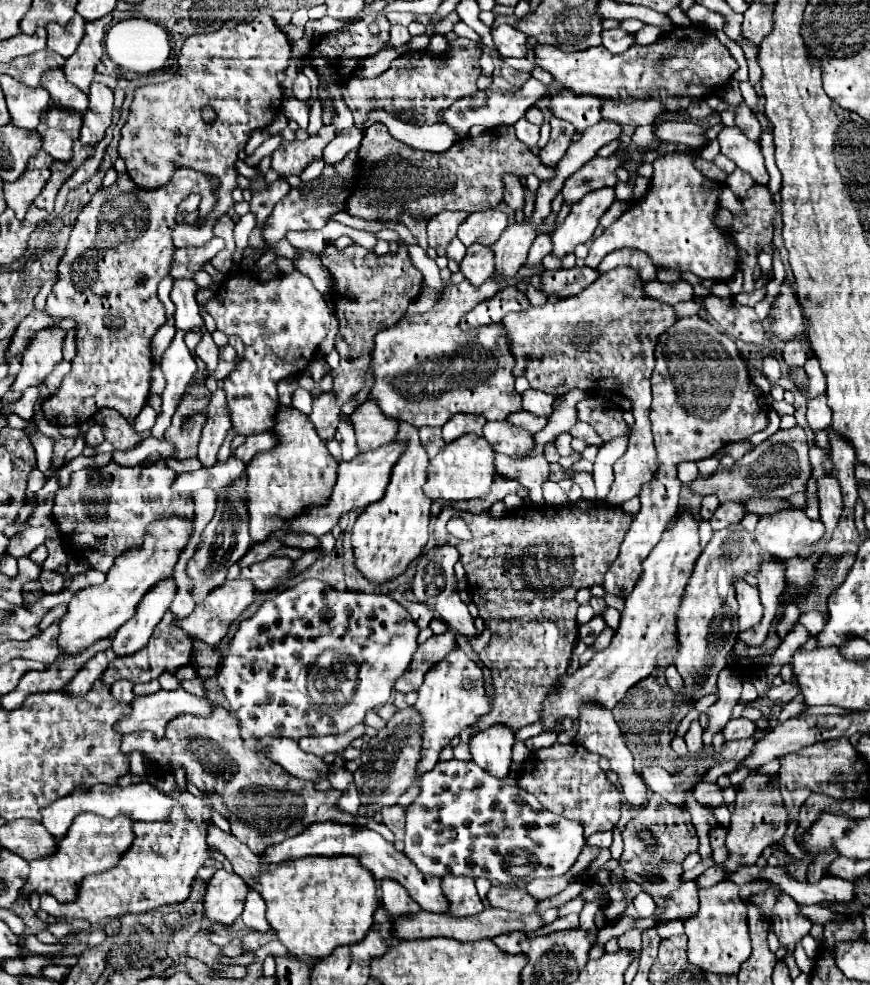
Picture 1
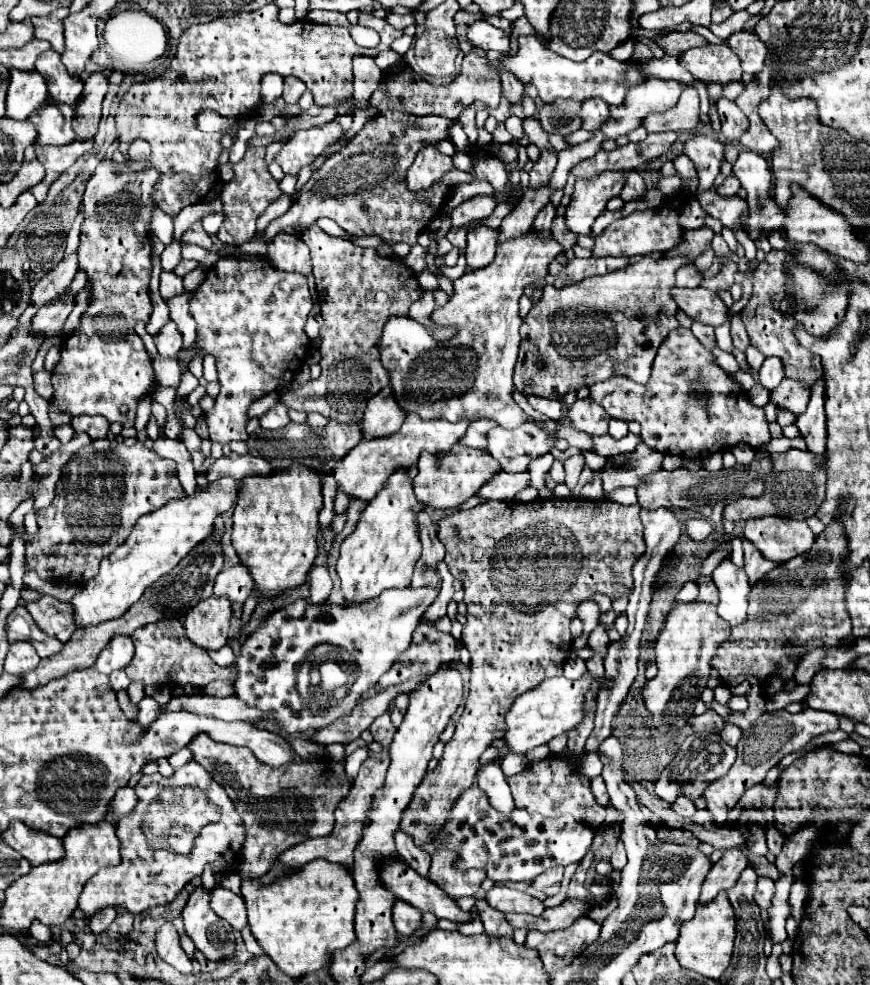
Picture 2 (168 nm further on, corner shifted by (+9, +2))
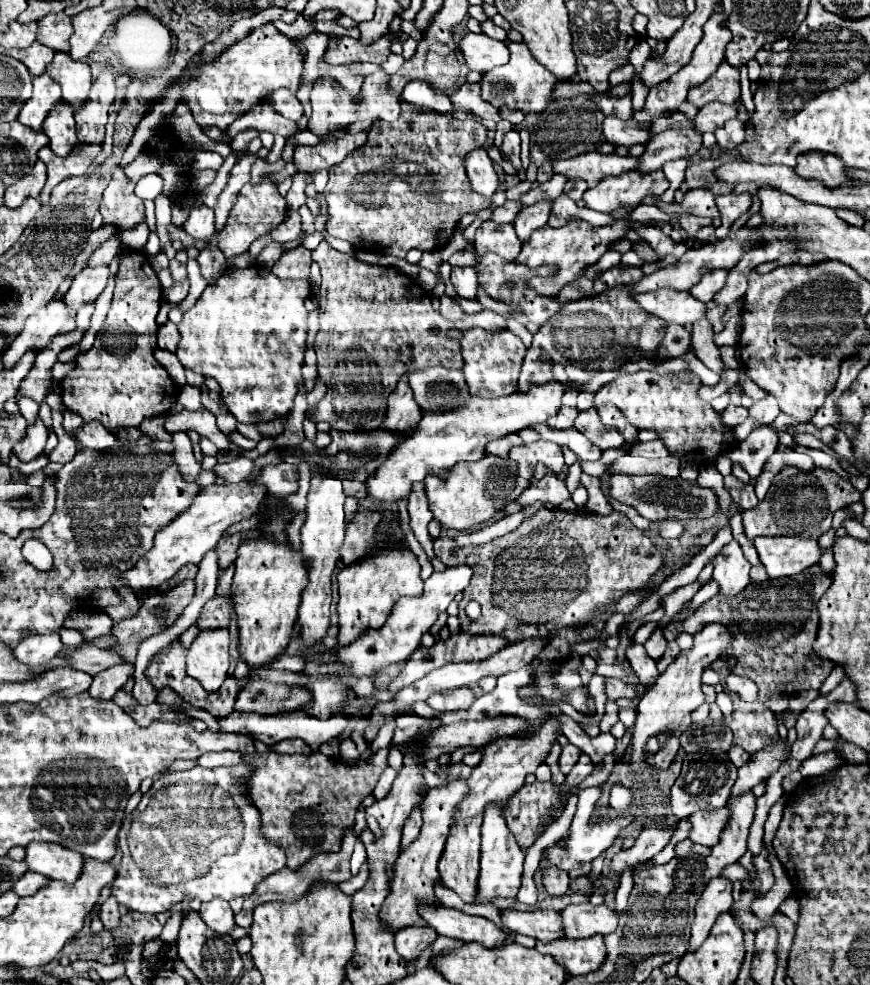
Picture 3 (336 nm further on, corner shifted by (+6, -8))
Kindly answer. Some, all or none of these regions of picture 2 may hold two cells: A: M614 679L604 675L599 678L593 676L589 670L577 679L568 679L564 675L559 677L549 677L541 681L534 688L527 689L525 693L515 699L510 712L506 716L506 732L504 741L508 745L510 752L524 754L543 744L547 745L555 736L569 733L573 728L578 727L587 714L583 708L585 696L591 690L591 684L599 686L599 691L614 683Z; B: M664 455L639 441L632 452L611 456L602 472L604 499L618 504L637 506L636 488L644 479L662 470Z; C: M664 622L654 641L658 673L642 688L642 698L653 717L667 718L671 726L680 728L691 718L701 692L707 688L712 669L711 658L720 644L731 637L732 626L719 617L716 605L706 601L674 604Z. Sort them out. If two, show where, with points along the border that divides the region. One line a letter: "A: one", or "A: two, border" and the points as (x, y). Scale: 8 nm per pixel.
A: one
B: two, border (635, 488), (626, 485), (624, 487), (617, 487), (610, 493), (604, 494)
C: one

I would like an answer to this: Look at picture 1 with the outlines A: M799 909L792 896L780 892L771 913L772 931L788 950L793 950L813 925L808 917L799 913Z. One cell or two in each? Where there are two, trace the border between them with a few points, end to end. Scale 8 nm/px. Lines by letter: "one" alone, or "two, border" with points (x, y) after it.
A: one

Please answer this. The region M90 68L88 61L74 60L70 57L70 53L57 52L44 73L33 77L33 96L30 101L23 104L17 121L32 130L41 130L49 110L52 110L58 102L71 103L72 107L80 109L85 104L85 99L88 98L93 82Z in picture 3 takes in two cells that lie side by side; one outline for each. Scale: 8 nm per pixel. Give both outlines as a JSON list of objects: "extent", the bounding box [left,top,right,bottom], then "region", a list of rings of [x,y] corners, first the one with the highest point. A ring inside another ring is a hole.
[{"extent":[45,52,93,109],"region":[[[57,52],[45,72],[60,84],[63,101],[80,109],[88,98],[93,77],[88,61],[74,60],[70,53]]]},{"extent":[17,71,63,130],"region":[[[44,71],[40,76],[33,77],[33,96],[30,101],[22,106],[17,121],[32,130],[41,130],[49,110],[52,110],[58,102],[63,101],[60,84],[53,81]]]}]

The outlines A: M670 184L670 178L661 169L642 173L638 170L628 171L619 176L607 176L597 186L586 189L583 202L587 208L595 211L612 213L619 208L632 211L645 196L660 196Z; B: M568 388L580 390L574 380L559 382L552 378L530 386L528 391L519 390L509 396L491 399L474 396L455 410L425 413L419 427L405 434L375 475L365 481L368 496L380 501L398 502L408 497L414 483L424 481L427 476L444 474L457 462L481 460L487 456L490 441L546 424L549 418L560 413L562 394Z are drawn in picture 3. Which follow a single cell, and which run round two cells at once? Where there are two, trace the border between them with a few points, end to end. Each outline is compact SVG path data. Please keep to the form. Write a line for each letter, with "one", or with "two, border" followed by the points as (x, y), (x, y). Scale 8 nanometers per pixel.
A: one
B: one

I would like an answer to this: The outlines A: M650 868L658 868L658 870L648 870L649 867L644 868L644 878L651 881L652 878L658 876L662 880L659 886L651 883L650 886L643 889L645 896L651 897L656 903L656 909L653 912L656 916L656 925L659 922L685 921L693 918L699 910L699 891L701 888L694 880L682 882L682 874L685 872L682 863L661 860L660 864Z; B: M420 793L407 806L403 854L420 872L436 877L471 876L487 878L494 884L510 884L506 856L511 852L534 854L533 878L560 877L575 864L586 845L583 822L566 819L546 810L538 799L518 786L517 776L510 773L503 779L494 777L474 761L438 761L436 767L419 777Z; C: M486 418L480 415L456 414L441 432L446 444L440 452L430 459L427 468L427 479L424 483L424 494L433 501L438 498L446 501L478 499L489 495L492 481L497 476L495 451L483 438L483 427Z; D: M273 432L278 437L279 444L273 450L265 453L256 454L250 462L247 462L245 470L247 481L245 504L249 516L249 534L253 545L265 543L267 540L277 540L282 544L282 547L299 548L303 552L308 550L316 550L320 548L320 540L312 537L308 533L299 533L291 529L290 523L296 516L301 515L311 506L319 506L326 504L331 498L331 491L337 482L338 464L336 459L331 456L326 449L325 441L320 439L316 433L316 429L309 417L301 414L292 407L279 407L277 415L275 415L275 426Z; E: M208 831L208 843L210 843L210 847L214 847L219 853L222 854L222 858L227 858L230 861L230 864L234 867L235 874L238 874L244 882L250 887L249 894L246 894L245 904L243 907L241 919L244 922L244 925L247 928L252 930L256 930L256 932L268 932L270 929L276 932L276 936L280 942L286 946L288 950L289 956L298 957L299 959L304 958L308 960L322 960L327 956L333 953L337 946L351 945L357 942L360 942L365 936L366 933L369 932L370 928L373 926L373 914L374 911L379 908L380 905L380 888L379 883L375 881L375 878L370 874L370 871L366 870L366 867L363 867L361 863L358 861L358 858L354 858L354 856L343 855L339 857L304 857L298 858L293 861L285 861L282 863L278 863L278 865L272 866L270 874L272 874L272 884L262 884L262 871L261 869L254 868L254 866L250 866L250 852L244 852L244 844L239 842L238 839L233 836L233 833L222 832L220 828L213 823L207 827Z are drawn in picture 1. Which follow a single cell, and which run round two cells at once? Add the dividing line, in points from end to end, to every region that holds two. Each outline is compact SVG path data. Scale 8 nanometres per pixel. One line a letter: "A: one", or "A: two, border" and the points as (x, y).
A: one
B: one
C: two, border (482, 436), (468, 432), (446, 443)
D: one
E: two, border (250, 889), (254, 889), (265, 903), (265, 919), (271, 928)

